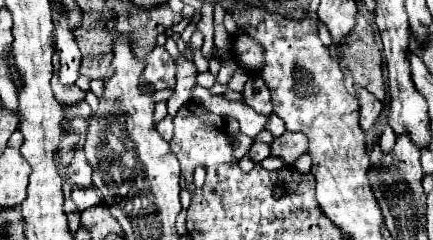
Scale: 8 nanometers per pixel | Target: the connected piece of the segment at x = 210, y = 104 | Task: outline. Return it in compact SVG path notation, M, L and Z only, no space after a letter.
M195 86L193 90L193 100L203 104L209 112L215 112L219 116L231 116L239 122L241 132L247 134L249 138L255 138L263 126L265 126L265 116L257 114L251 106L239 102L239 100L225 100L223 96L215 96L209 90Z

